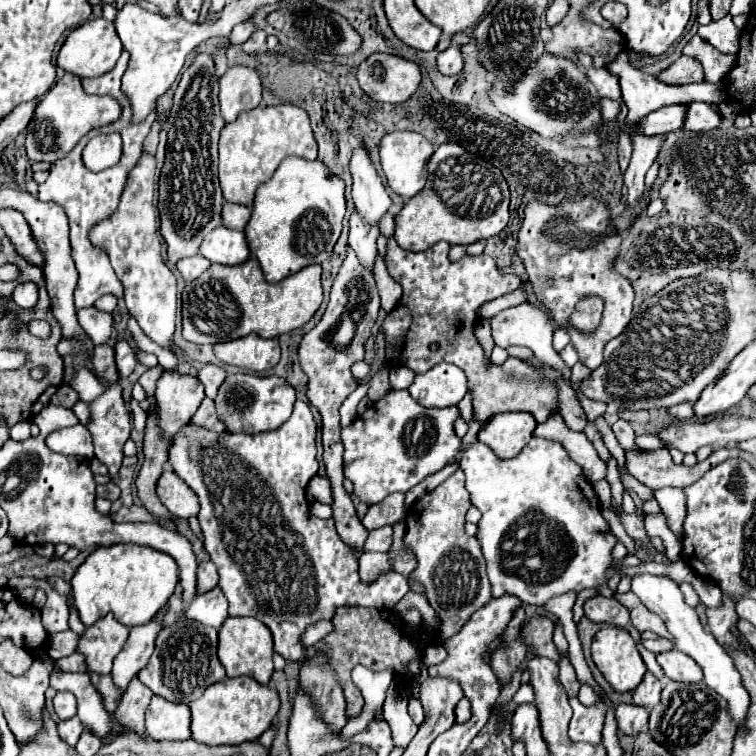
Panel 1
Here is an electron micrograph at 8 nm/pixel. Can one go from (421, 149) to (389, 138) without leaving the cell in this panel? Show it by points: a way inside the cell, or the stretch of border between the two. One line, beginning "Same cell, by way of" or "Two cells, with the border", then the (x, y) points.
Same cell, by way of (405, 139)

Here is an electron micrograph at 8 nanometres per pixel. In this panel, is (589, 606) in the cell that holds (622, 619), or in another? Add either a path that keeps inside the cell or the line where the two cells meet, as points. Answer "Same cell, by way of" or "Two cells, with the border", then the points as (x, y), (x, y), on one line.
Same cell, by way of (604, 615)

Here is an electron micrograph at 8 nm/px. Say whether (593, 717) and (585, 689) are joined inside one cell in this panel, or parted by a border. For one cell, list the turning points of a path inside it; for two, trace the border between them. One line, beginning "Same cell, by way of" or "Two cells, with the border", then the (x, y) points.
Two cells, with the border (577, 697), (584, 705), (587, 706), (593, 705), (599, 698)

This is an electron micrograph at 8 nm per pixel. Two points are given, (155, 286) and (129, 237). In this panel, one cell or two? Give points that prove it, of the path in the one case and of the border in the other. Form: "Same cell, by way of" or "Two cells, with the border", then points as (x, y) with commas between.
Same cell, by way of (146, 268), (135, 262), (133, 244)

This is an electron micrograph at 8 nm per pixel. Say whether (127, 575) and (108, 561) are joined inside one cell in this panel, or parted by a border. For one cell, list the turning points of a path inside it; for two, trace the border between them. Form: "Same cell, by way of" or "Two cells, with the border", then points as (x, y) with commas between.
Same cell, by way of (116, 566)

